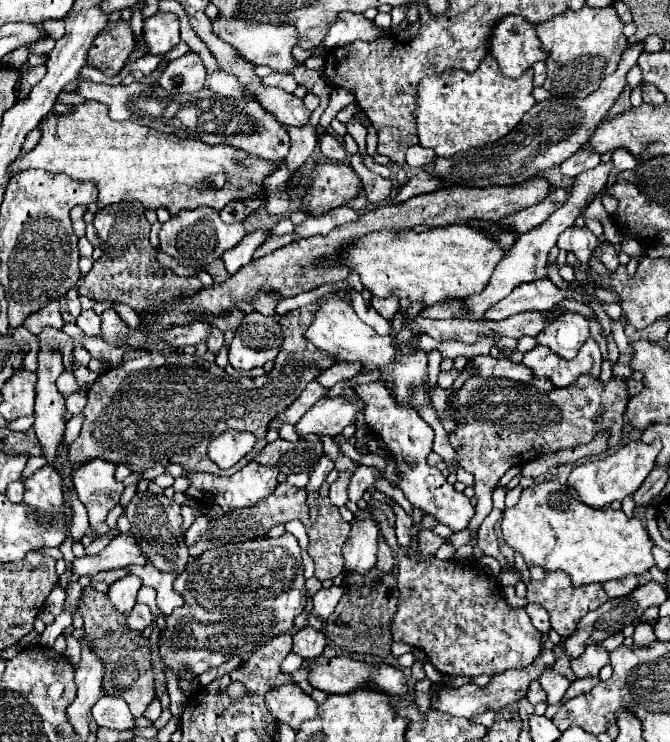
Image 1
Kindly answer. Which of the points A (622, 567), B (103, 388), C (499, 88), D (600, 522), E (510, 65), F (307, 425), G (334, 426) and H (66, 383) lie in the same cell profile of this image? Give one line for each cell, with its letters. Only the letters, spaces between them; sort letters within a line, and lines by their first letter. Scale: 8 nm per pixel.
A D
B
C
E
F G
H

